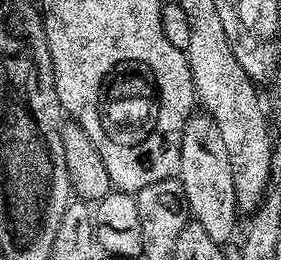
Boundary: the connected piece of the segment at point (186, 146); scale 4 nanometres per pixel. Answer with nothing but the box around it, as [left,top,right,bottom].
[177,115,240,243]

